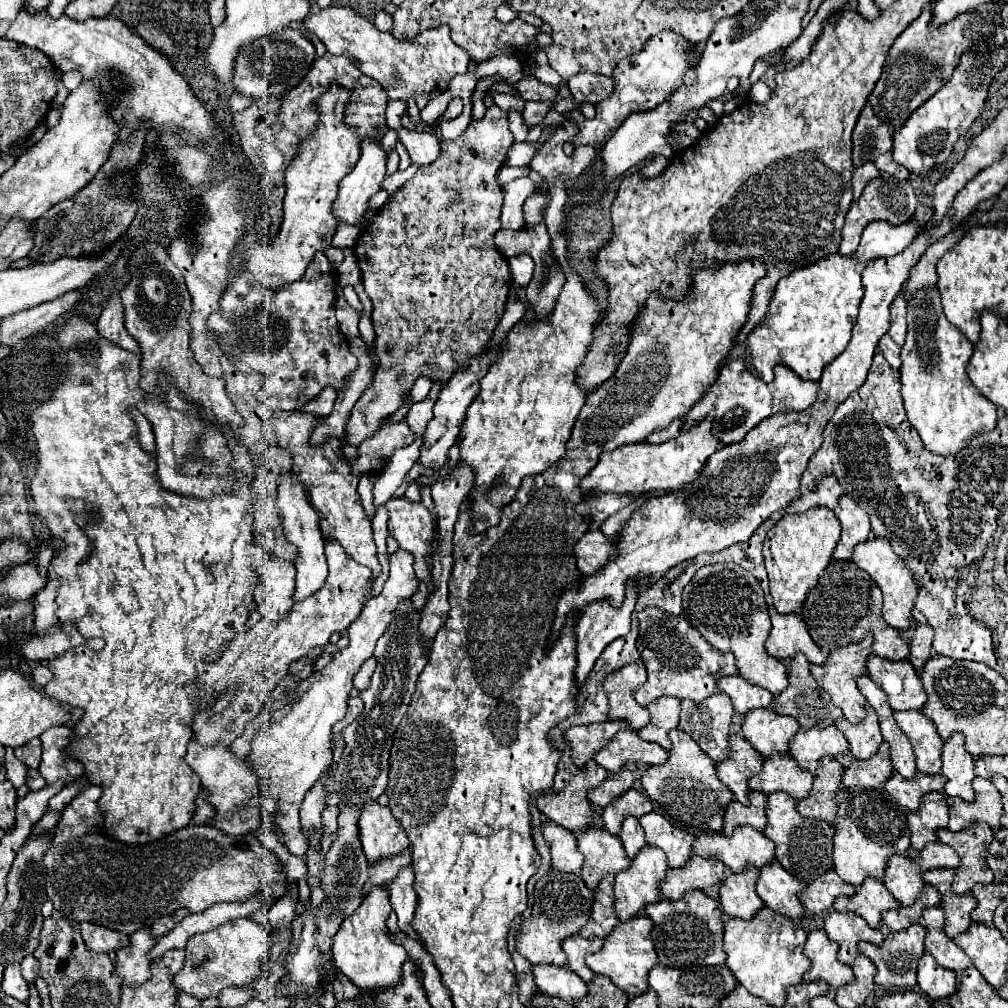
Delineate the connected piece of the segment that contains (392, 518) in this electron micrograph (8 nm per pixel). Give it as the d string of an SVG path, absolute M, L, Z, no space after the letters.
M391 498L387 502L387 508L389 508L389 532L399 542L401 550L413 554L417 580L425 582L431 592L433 582L427 558L431 554L431 544L435 538L433 516L423 504L409 502L405 498Z

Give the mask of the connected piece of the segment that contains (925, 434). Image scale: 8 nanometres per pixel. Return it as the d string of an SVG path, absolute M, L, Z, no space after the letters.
M923 286L923 290L911 294L911 298L907 300L907 338L901 350L903 364L899 368L901 398L911 426L919 432L925 448L931 450L933 454L941 454L941 456L955 454L961 448L965 448L977 434L991 432L997 424L995 404L989 402L983 394L979 394L979 390L971 384L965 372L971 354L973 354L973 344L959 328L951 326L951 322L947 322L947 316L943 314L937 286Z

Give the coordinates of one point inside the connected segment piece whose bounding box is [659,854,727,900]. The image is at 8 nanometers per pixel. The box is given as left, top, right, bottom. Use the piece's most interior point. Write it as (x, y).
(698, 873)

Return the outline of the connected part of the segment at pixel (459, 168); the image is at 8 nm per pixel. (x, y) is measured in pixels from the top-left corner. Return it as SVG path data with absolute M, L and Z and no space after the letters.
M497 106L487 108L485 116L471 122L463 136L441 140L439 158L429 166L419 168L411 180L387 198L381 210L371 218L369 226L361 230L353 250L361 268L365 292L373 302L373 346L379 366L373 384L353 406L345 426L347 442L351 442L351 446L359 446L363 438L371 438L371 434L397 412L419 376L429 376L431 380L441 380L445 384L471 356L483 350L497 328L511 288L507 258L493 242L495 232L501 228L503 206L503 190L497 184L497 172L505 164L511 144L513 134L509 132L507 112Z

